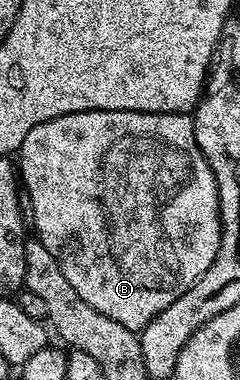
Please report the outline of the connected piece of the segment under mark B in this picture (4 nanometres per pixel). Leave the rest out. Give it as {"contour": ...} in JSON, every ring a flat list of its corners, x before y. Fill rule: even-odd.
{"contour":[[94,109,61,115,57,119,49,119,29,135,25,135,25,143,21,143,17,154,17,172,21,178,22,188,25,190,25,201,29,206,29,221,35,224,34,236,57,259,57,267,61,267,61,275,69,279,69,287,89,303,89,307,97,307,101,315,109,315,109,319,117,319,121,327,129,327,142,331,146,325,169,303,181,299,205,271,213,263,221,243,221,219,219,218,219,192,213,171,201,151,197,147,194,120,186,113,138,113,137,111,109,111,108,109]]}

